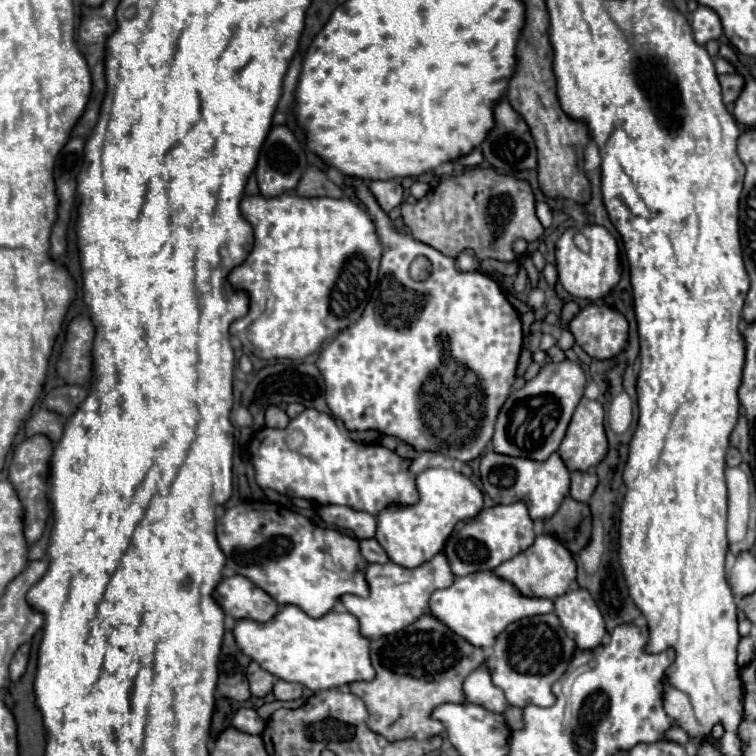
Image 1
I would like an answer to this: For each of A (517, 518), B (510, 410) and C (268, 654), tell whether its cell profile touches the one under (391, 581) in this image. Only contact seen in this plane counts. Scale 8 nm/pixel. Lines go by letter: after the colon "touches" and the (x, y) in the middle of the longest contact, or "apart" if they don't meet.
A: touches (449, 564)
B: apart
C: touches (358, 621)

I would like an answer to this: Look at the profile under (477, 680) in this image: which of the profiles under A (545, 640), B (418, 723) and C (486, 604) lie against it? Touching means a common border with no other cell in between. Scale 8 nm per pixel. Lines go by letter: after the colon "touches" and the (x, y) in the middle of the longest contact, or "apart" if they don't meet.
A: touches (497, 686)
B: touches (466, 677)
C: apart

